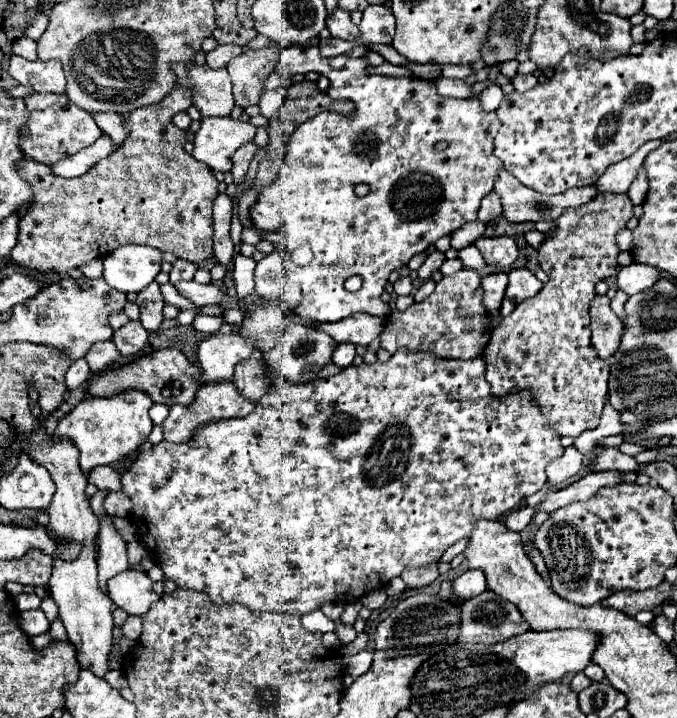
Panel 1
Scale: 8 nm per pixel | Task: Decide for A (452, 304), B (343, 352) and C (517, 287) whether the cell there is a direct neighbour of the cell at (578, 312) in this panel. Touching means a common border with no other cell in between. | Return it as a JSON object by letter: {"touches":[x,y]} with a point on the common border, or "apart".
{"A":{"touches":[487,342]},"B":"apart","C":{"touches":[523,302]}}

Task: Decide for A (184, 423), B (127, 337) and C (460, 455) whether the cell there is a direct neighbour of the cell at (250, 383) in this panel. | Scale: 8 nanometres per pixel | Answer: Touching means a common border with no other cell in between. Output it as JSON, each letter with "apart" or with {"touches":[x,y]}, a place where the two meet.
{"A":{"touches":[240,393]},"B":"apart","C":{"touches":[263,395]}}

